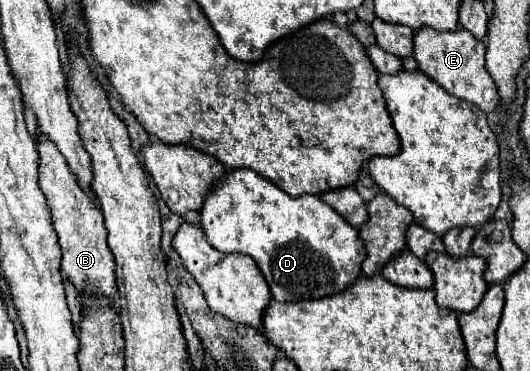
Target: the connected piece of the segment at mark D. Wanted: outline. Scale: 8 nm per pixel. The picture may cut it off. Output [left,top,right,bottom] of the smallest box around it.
[201,168,365,302]

